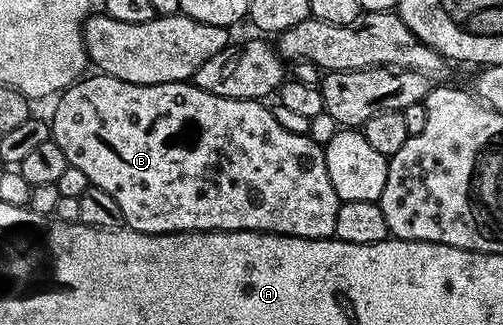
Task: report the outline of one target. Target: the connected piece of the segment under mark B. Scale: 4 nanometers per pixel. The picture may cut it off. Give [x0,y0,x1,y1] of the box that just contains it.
[49,73,341,239]

